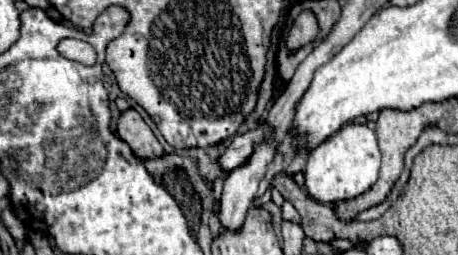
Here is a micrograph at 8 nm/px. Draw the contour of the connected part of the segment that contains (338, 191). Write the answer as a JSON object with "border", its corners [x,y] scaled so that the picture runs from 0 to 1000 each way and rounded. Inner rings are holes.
{"border":[[[758,486],[714,557],[697,565],[683,596],[675,596],[675,635],[666,667],[670,761],[701,800],[731,800],[745,784],[779,776],[823,714],[828,643],[832,596],[819,518],[793,486]]]}

